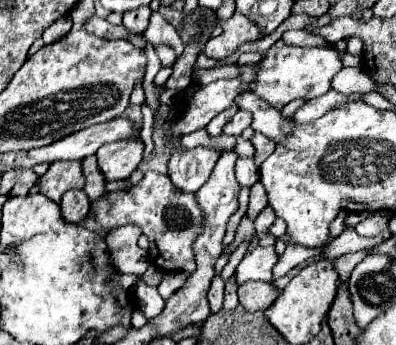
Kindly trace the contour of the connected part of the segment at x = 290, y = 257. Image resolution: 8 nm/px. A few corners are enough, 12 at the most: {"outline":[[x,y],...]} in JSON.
{"outline":[[289,243],[274,266],[274,276],[286,276],[294,266],[320,256],[322,246]]}

